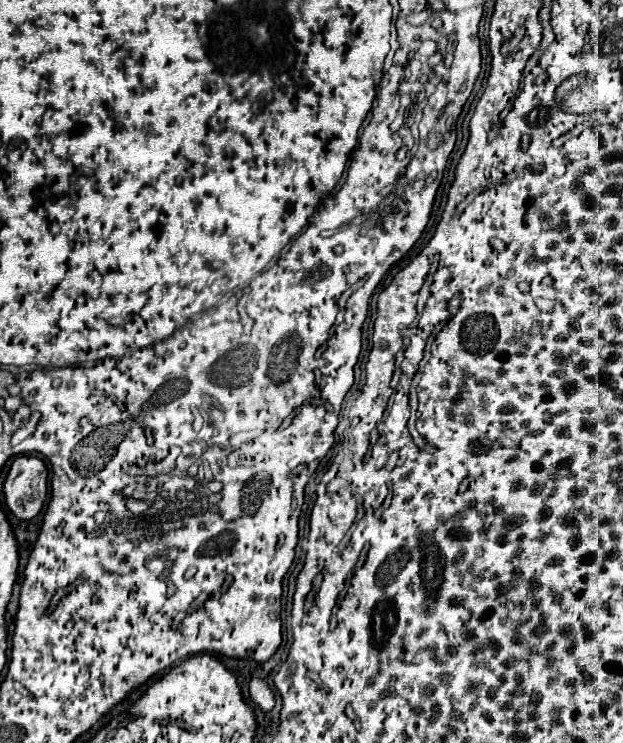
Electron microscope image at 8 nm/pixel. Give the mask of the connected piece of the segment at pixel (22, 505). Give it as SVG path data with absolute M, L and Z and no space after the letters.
M18 456L4 480L4 500L18 520L34 518L46 500L48 468L38 456Z

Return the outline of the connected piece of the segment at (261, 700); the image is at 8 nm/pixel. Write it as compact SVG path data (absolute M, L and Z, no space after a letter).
M260 678L250 682L250 696L252 696L252 700L254 700L264 712L272 710L274 704L276 704L276 696L274 696L274 692L270 690L268 682L266 682L266 680L260 680Z

